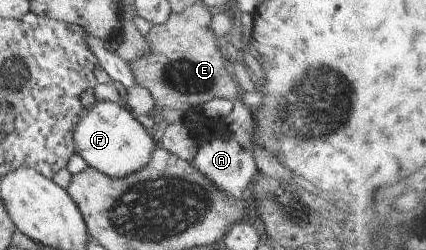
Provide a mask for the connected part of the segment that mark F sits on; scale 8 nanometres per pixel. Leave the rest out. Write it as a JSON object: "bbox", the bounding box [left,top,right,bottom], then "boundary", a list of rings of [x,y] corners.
{"bbox":[73,99,157,179],"boundary":[[[99,99],[93,101],[89,109],[82,108],[81,117],[73,127],[73,148],[76,154],[87,166],[111,179],[131,175],[149,165],[151,153],[157,146],[156,137],[150,137],[125,106]]]}

